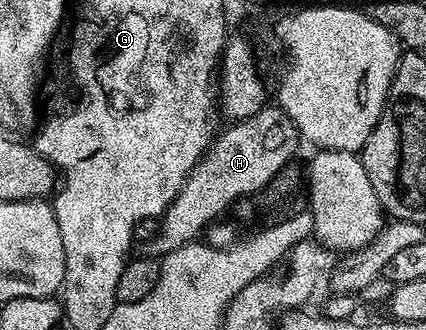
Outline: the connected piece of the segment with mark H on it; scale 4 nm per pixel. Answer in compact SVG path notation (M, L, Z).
M265 106L257 114L244 120L234 121L218 133L211 141L207 155L196 164L187 175L177 198L169 205L161 217L163 225L151 240L150 255L162 258L181 246L192 243L195 236L207 225L218 221L219 216L230 204L238 202L242 196L254 197L262 193L267 185L292 163L295 151L301 145L301 137L293 118L278 106Z

